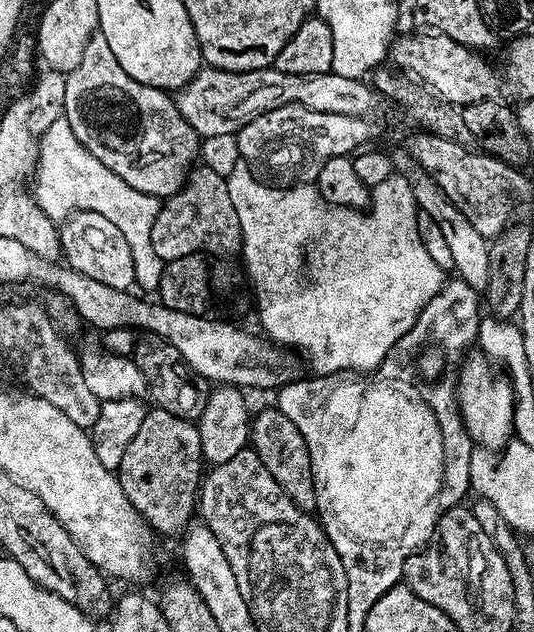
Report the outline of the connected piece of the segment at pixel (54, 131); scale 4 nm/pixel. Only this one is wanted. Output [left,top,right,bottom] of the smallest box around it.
[33,116,164,292]

